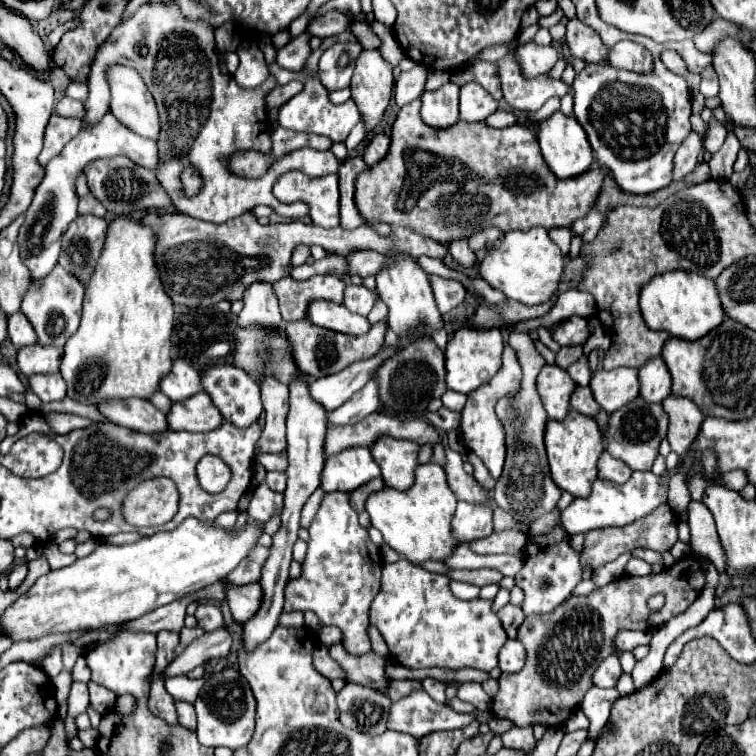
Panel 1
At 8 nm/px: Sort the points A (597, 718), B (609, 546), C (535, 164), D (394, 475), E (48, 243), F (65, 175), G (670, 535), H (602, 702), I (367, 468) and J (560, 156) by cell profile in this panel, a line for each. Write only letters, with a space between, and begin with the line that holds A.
A H
B G
C
D
E F
I
J

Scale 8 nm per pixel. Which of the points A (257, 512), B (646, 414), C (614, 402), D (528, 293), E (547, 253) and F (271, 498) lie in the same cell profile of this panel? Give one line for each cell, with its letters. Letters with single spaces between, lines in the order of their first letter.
A F
B
C
D E

